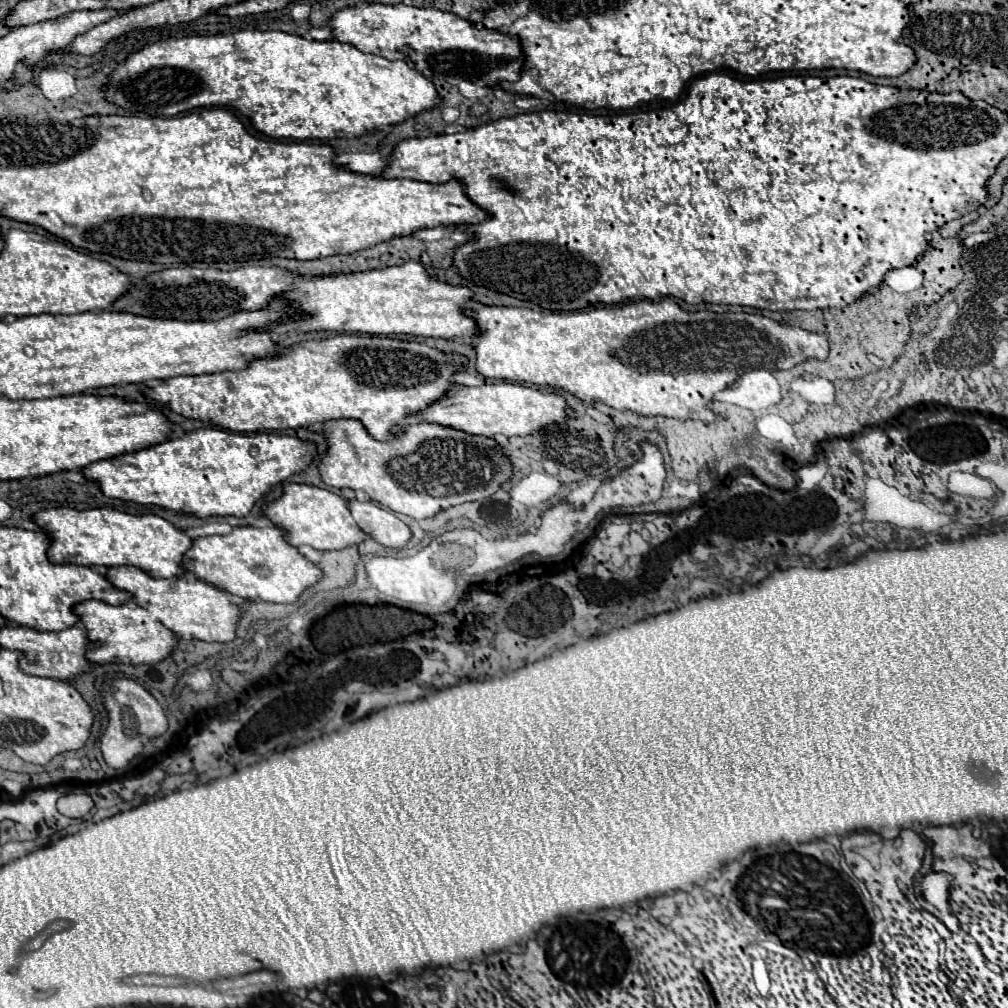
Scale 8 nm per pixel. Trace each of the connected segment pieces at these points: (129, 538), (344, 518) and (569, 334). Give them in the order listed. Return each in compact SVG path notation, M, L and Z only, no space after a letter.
M47 508L35 514L39 526L51 536L49 560L55 564L81 564L81 566L137 566L155 578L183 576L185 568L181 560L193 546L193 538L175 528L155 514L125 514L113 508L95 510L71 510L71 508Z
M285 484L285 492L279 500L265 504L263 514L279 528L285 528L287 542L291 546L313 546L317 550L343 550L347 546L359 544L369 536L355 524L349 502L325 488L309 486L309 484Z
M665 298L661 302L649 302L649 300L639 300L639 302L629 302L629 304L619 304L619 306L599 306L593 310L581 310L581 312L551 312L551 310L531 310L531 308L513 308L513 306L473 306L465 310L467 316L477 320L479 336L473 340L475 350L477 350L477 370L489 378L489 380L509 380L509 382L527 382L535 386L551 386L555 390L567 390L575 394L577 398L585 402L603 402L615 410L631 410L637 416L665 416L665 418L675 418L675 420L703 420L703 422L713 422L717 420L717 414L709 408L713 402L713 394L725 390L729 384L733 384L741 374L749 370L789 370L805 360L825 360L829 356L829 340L825 334L819 332L807 332L797 326L781 324L775 322L767 316L761 314L747 314L747 312L709 312L709 310L699 310L699 312L685 312L675 300Z

